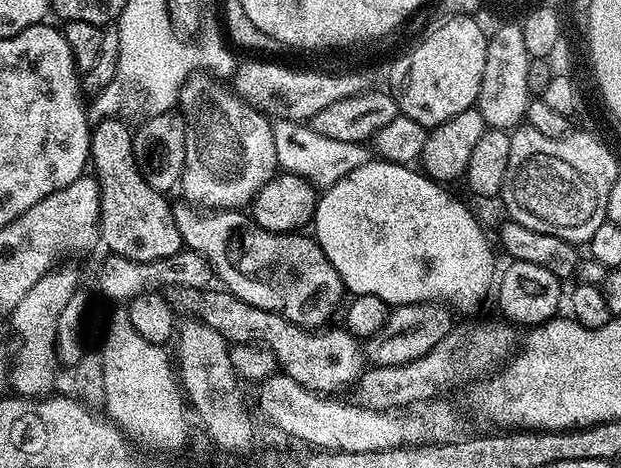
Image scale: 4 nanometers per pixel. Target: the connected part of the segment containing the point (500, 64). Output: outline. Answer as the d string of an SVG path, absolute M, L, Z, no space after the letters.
M518 22L503 23L490 32L485 53L485 73L481 77L477 109L484 124L497 131L510 132L527 117L527 104L533 99L528 86L531 54L525 49L525 33Z

